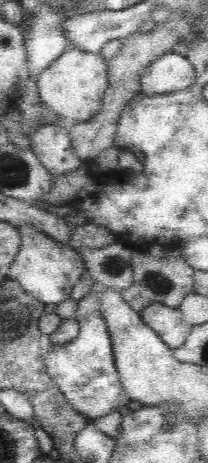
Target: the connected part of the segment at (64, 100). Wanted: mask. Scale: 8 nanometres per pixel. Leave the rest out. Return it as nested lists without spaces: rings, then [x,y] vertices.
[[[69,48],[67,52],[63,52],[59,60],[55,60],[49,68],[43,70],[37,82],[39,96],[45,102],[45,106],[55,116],[59,116],[63,124],[69,124],[69,126],[77,122],[87,122],[95,114],[99,114],[103,106],[101,98],[105,96],[107,86],[109,86],[109,68],[103,56],[83,52],[77,48]]]

